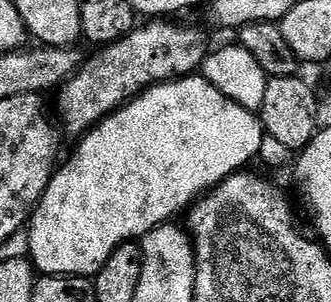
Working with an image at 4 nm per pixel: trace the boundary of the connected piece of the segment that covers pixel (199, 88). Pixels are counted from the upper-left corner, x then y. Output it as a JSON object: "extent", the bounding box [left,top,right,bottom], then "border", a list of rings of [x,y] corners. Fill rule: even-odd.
{"extent":[28,76,264,276],"border":[[[188,76],[176,78],[169,82],[161,82],[150,90],[144,90],[136,98],[123,103],[119,109],[114,110],[107,118],[102,118],[93,129],[78,139],[79,147],[71,154],[71,159],[67,163],[56,169],[55,175],[51,178],[51,183],[45,188],[38,206],[35,207],[34,214],[31,215],[28,236],[28,248],[30,250],[30,261],[40,275],[48,274],[70,274],[72,276],[94,276],[99,269],[109,260],[109,256],[123,242],[133,242],[142,239],[153,228],[170,223],[179,213],[182,215],[196,200],[203,197],[207,191],[215,186],[220,186],[231,174],[238,174],[252,161],[259,157],[261,140],[264,136],[263,123],[258,113],[246,110],[241,104],[227,99],[213,84],[206,81],[203,76]]]}

